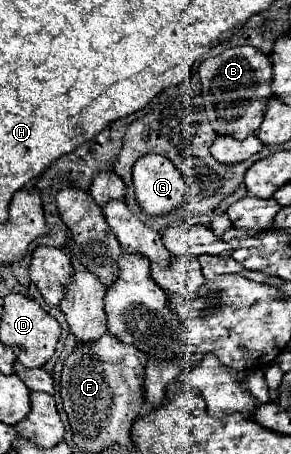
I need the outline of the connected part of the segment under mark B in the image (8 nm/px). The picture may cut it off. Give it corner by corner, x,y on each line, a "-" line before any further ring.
229,46
219,56
207,58
199,66
201,92
209,122
217,134
231,134
239,140
253,134
263,122
265,100
271,94
271,60
253,46

